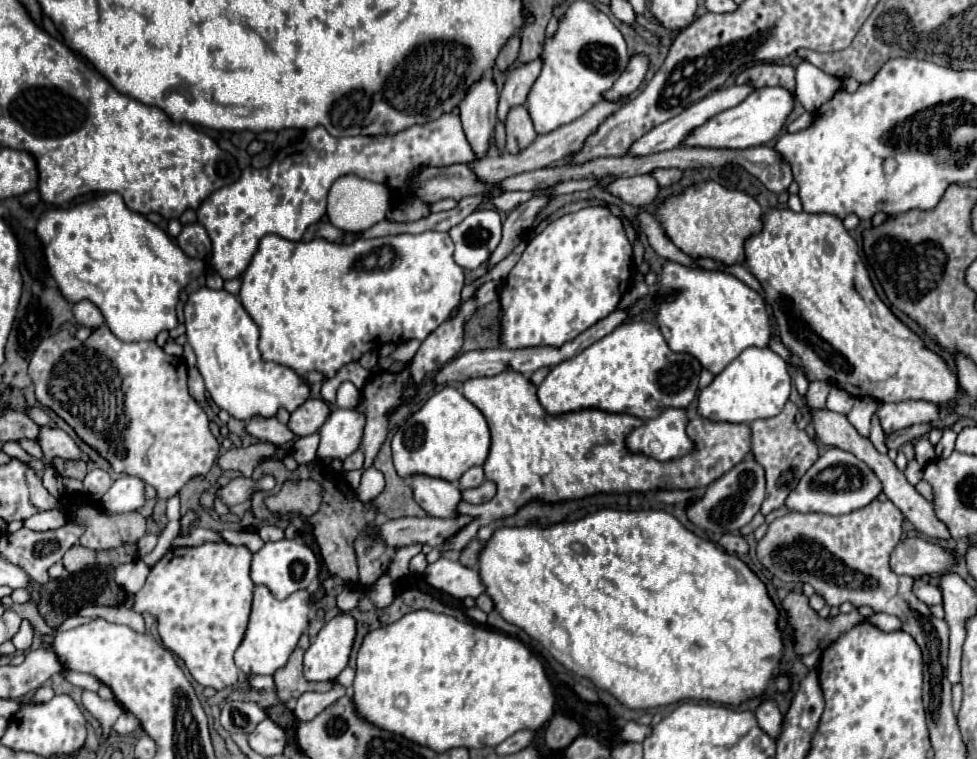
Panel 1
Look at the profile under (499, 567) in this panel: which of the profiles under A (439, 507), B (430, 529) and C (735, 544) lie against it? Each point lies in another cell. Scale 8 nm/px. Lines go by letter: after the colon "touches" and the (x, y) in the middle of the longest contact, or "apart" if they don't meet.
A: apart
B: apart
C: touches (724, 549)

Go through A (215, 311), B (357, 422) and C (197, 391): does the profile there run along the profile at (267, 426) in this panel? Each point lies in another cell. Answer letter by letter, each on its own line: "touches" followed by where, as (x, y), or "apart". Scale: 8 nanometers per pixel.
A: touches (258, 415)
B: apart
C: apart

